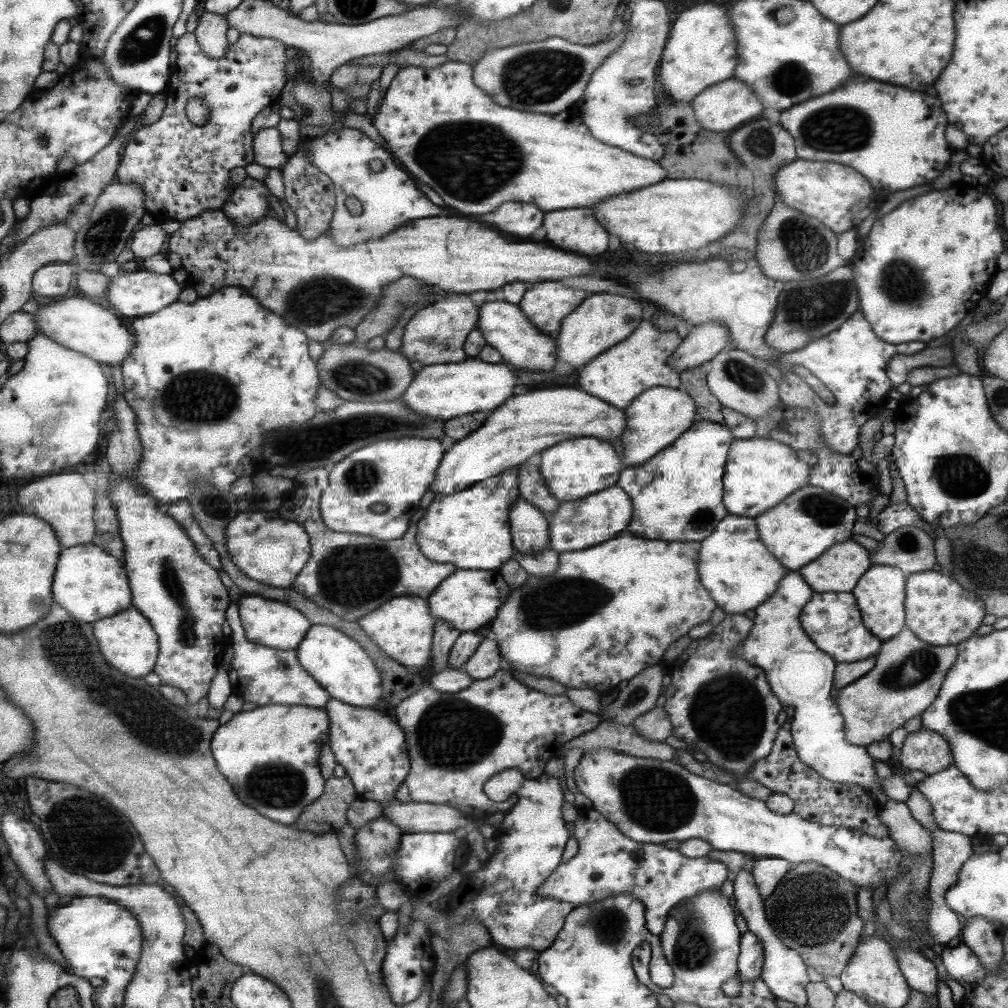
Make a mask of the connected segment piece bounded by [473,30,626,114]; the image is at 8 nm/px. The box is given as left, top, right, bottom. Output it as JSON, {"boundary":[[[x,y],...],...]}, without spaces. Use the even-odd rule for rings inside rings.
{"boundary":[[[626,31],[607,41],[593,45],[576,44],[563,37],[510,46],[502,50],[488,50],[473,66],[473,78],[478,87],[484,89],[499,105],[522,112],[558,114],[574,109],[586,92],[594,72],[614,50],[626,39]]]}

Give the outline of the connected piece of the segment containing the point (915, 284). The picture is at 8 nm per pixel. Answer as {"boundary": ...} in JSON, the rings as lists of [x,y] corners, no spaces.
{"boundary":[[[972,186],[936,190],[910,198],[890,214],[876,220],[870,234],[861,241],[861,251],[851,262],[859,311],[866,314],[866,320],[878,338],[896,345],[908,342],[928,344],[960,324],[970,310],[979,306],[988,282],[998,272],[996,258],[1007,251],[998,207],[988,195],[988,189],[982,193]]]}

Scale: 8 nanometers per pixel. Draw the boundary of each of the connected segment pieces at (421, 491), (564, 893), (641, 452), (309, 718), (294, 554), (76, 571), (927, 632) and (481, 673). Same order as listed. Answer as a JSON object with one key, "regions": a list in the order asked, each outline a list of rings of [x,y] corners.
{"regions":[[[[399,438],[380,440],[351,452],[329,469],[329,487],[322,492],[322,521],[334,532],[372,536],[380,540],[401,539],[420,507],[422,496],[430,490],[446,452],[440,440]]],[[[581,809],[580,816],[574,823],[574,838],[578,842],[578,853],[566,863],[557,867],[557,870],[549,876],[538,891],[538,897],[552,897],[552,899],[572,903],[573,907],[588,905],[601,901],[608,895],[618,893],[632,893],[638,897],[646,907],[646,924],[649,931],[660,936],[666,928],[674,906],[680,904],[698,893],[721,888],[727,880],[729,868],[722,861],[710,859],[708,855],[702,858],[687,857],[682,855],[678,849],[664,848],[662,844],[638,844],[630,840],[625,833],[616,828],[613,822],[606,821],[606,818],[598,813],[596,809]]],[[[658,386],[650,388],[637,396],[626,414],[626,431],[622,433],[624,448],[624,464],[627,467],[636,468],[640,464],[648,463],[658,452],[662,452],[697,421],[697,406],[692,396],[682,388],[668,388]]],[[[268,704],[250,711],[242,710],[218,727],[213,735],[213,752],[217,767],[226,772],[226,778],[238,788],[238,796],[242,796],[246,804],[254,804],[254,808],[258,808],[262,816],[270,816],[270,820],[292,826],[310,803],[325,794],[327,780],[321,774],[320,757],[321,747],[329,742],[330,718],[326,709]]],[[[242,512],[226,526],[226,547],[230,559],[252,580],[274,588],[292,586],[305,568],[312,551],[309,533],[301,524],[284,520],[278,512]]],[[[94,543],[66,548],[62,552],[54,594],[60,605],[84,622],[98,622],[133,606],[133,590],[125,561]]],[[[928,570],[928,572],[912,574],[908,578],[908,582],[906,583],[905,626],[914,628],[914,632],[918,632],[918,636],[922,636],[922,640],[926,640],[928,644],[939,647],[957,646],[962,643],[962,640],[968,640],[972,637],[978,626],[982,626],[982,618],[986,616],[985,601],[976,598],[972,592],[964,590],[954,578],[948,578],[948,576],[942,576],[940,572]]],[[[484,638],[481,646],[466,661],[465,670],[474,680],[484,680],[493,677],[501,670],[504,657],[496,640]]]]}

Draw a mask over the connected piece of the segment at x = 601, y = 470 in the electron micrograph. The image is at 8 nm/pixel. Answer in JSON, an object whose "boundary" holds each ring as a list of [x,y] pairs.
{"boundary":[[[582,438],[565,440],[562,444],[547,448],[538,454],[537,460],[541,474],[549,485],[553,496],[562,503],[584,499],[585,496],[597,494],[613,487],[621,478],[622,462],[616,450],[604,442],[604,439]]]}

